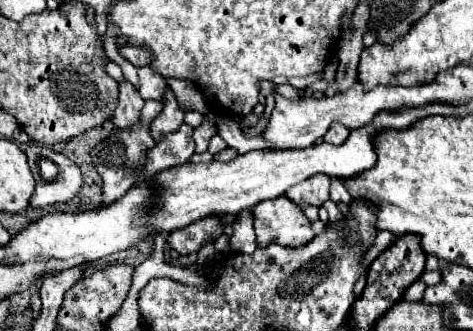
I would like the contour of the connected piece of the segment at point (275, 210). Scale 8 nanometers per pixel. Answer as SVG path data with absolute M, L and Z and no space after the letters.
M284 195L258 203L252 213L256 217L256 243L262 247L270 243L278 243L282 247L302 247L314 237L310 221L304 217L302 209Z

